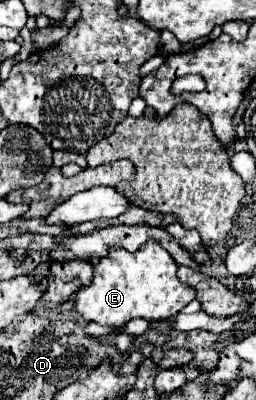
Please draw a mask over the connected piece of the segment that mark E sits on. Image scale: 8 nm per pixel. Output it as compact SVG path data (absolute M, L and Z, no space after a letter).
M154 240L142 244L138 252L112 248L108 256L94 266L92 284L78 290L74 310L82 314L86 322L96 322L112 332L124 330L124 326L134 318L146 322L170 320L196 298L196 292L178 280L176 270L178 264L160 244L154 244Z

